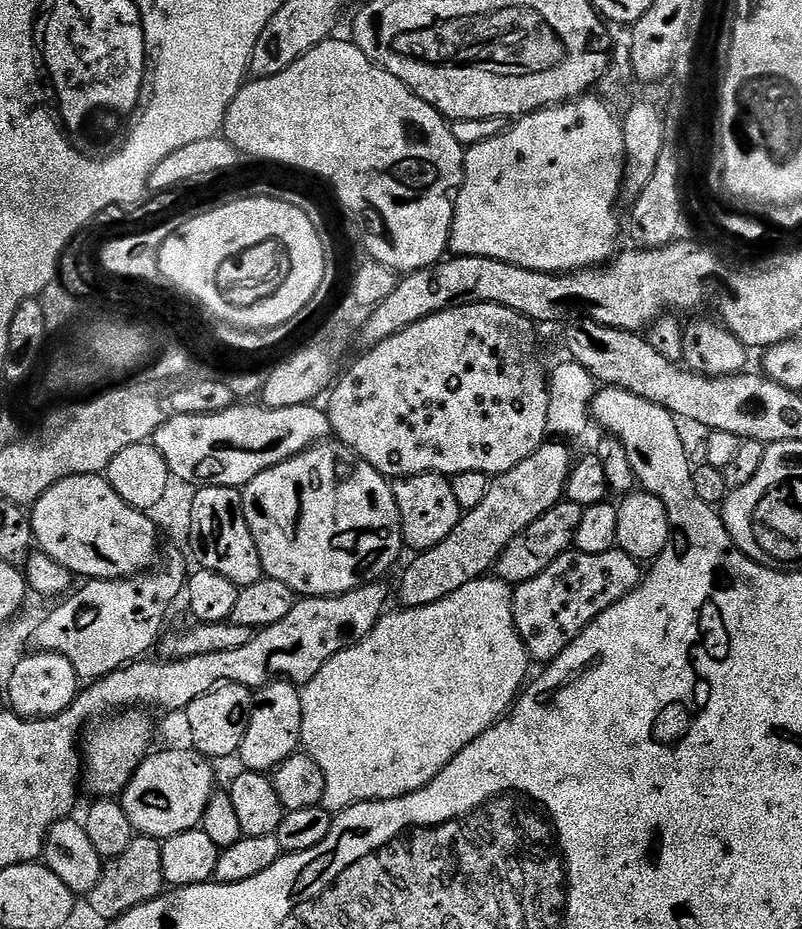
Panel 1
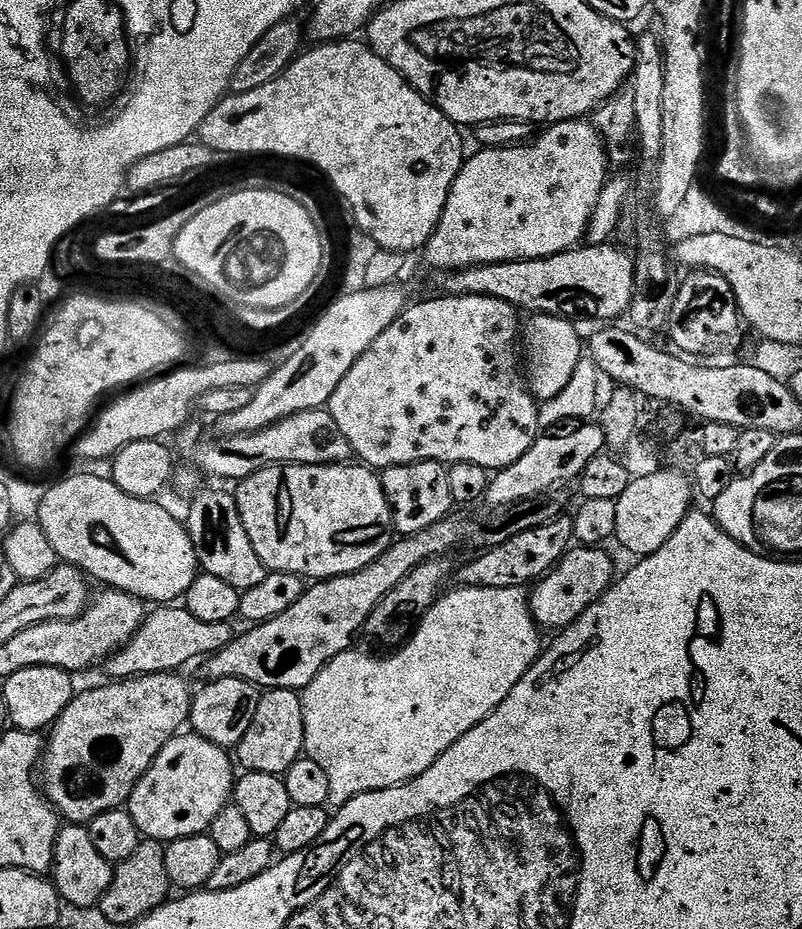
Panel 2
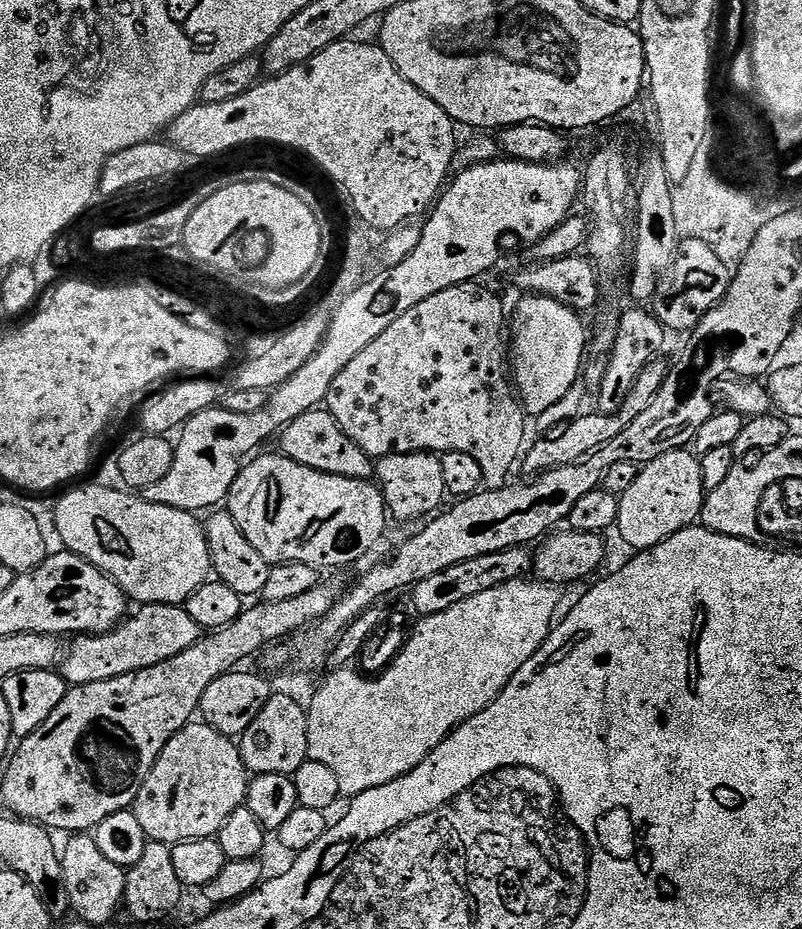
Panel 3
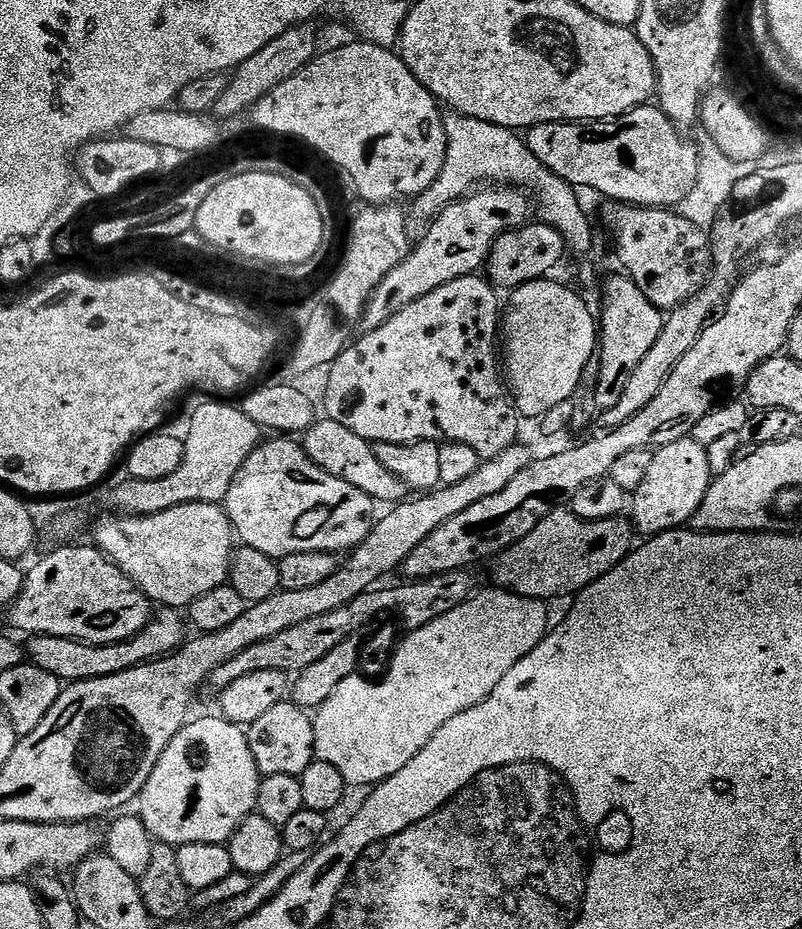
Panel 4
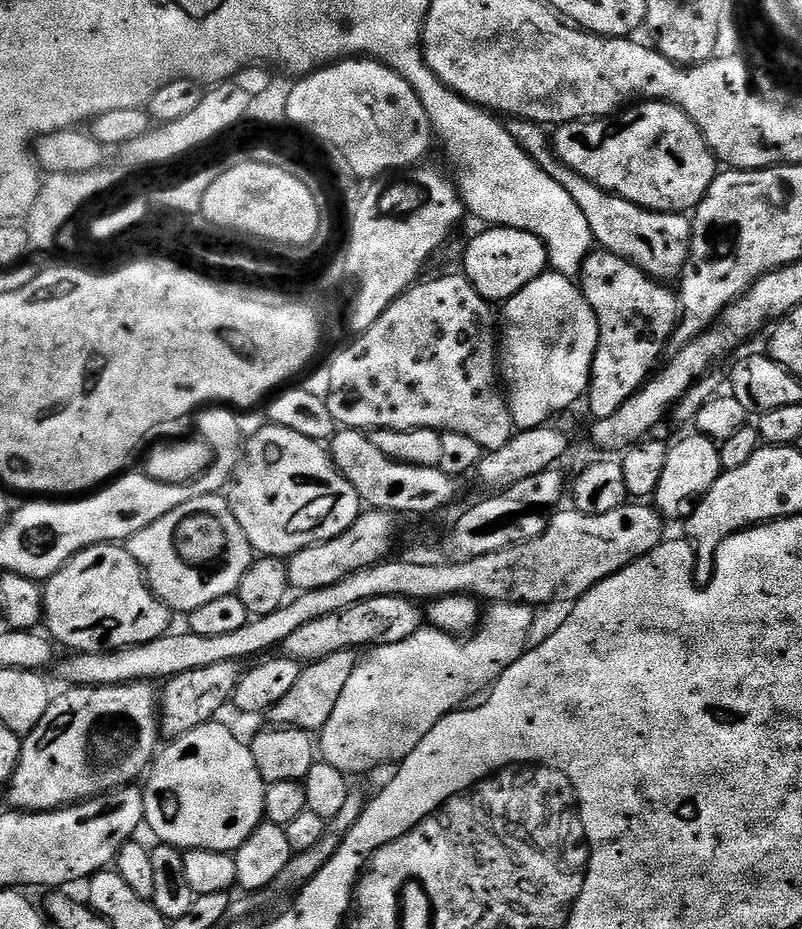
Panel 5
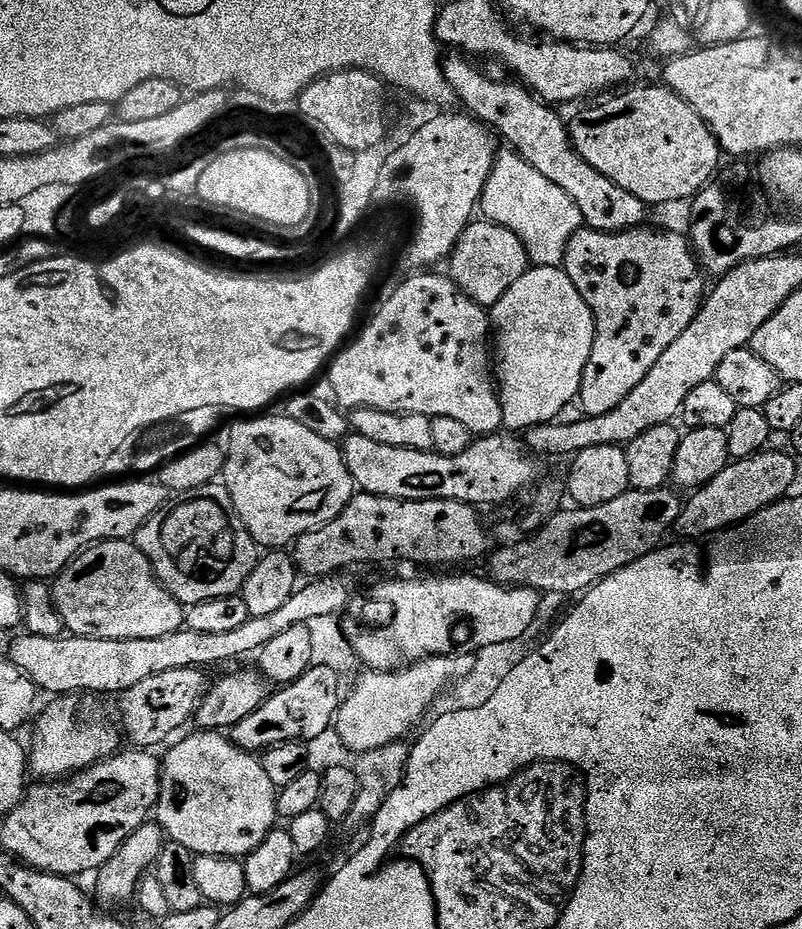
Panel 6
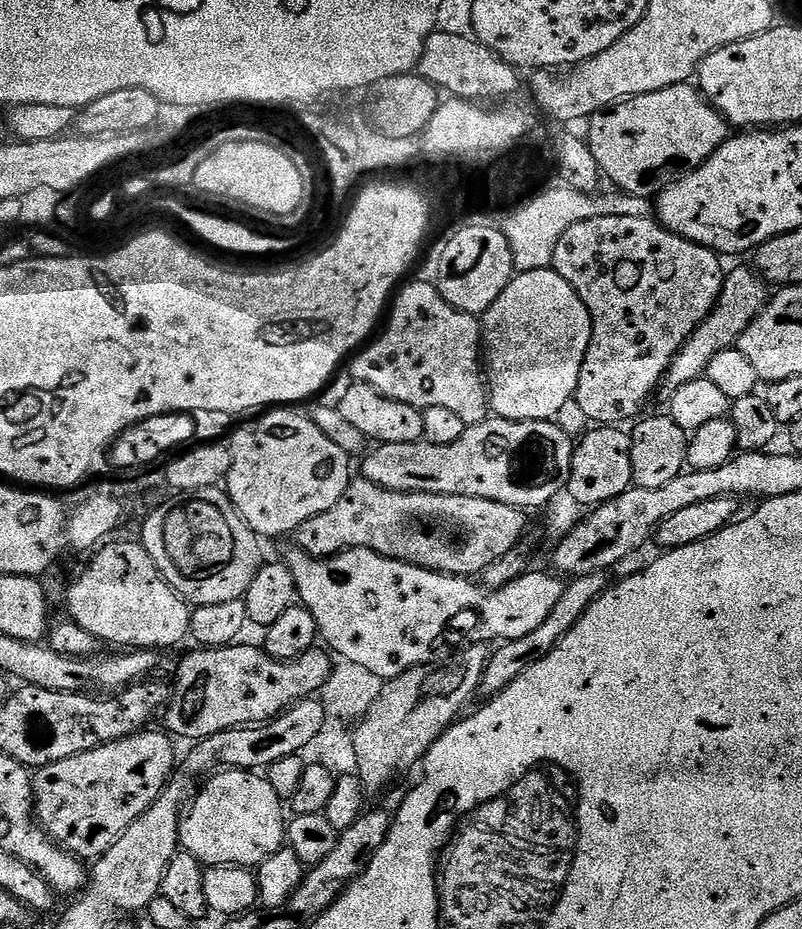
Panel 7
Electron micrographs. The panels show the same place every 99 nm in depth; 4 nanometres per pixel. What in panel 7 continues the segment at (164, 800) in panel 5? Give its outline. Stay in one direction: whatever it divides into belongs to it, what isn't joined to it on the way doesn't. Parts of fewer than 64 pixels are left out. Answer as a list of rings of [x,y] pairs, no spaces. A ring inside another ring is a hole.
[[[221,770],[209,775],[199,785],[186,815],[181,819],[180,847],[194,858],[198,858],[205,866],[234,864],[237,868],[255,869],[279,848],[285,847],[286,815],[284,816],[284,808],[280,804],[283,804],[282,798],[274,790],[274,786],[270,786],[267,778],[255,771]]]

